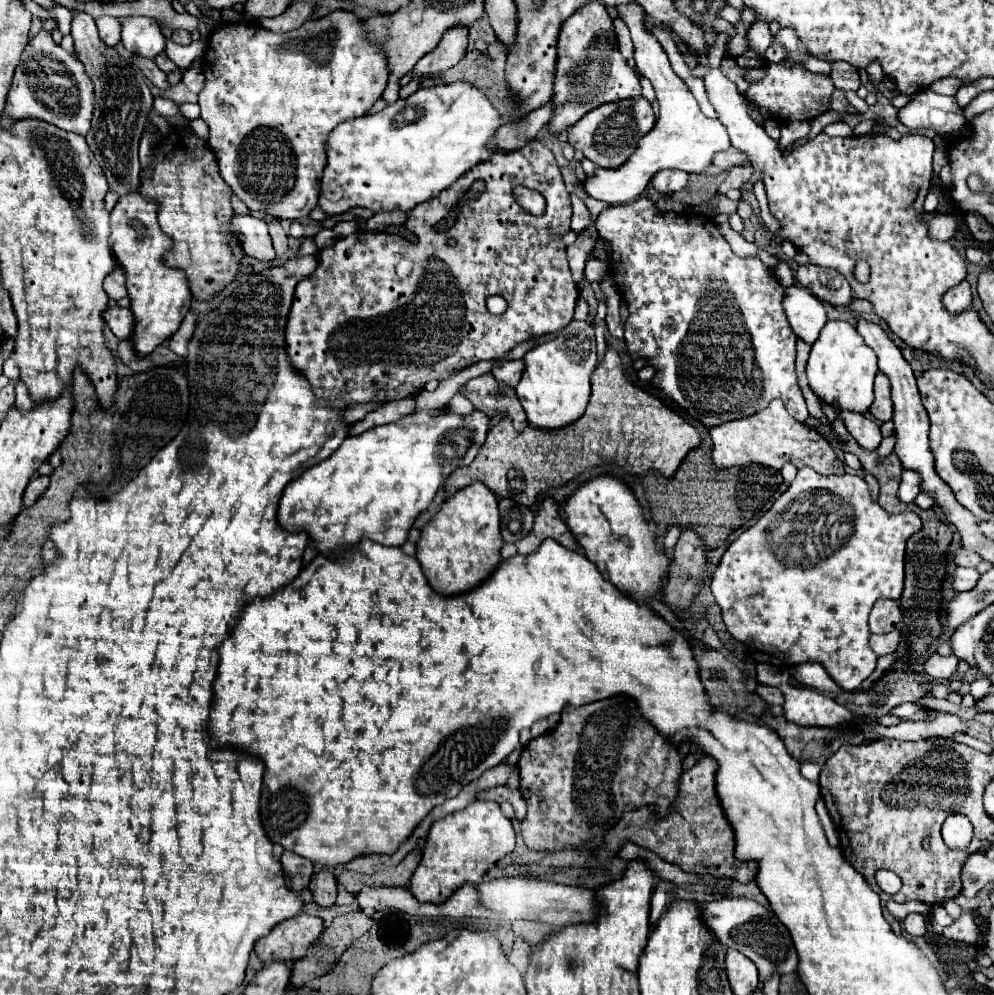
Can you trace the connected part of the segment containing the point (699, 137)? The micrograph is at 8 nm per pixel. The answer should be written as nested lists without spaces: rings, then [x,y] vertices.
[[[622,4],[622,6],[618,6],[618,14],[620,14],[620,18],[624,18],[624,22],[630,28],[630,36],[632,36],[634,48],[636,48],[636,52],[634,52],[636,70],[638,70],[638,74],[646,76],[652,82],[652,86],[656,90],[658,104],[660,104],[660,114],[658,114],[656,126],[652,128],[652,132],[648,136],[644,136],[644,140],[640,140],[640,144],[638,144],[636,152],[632,154],[632,160],[628,160],[628,164],[622,164],[620,168],[614,168],[614,170],[598,168],[596,176],[586,178],[584,190],[592,198],[602,200],[610,206],[628,204],[628,202],[636,200],[648,186],[650,178],[662,168],[680,168],[688,174],[704,172],[706,168],[712,166],[714,154],[728,150],[728,144],[730,144],[724,124],[720,120],[706,118],[702,114],[702,110],[700,110],[694,94],[686,86],[686,82],[672,72],[666,52],[662,50],[658,40],[644,28],[644,16],[646,16],[644,8],[640,4]]]

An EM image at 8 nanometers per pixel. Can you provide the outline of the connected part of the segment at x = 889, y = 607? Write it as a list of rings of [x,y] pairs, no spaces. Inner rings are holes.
[[[878,600],[870,612],[868,626],[874,634],[886,634],[900,624],[900,604],[896,600]]]

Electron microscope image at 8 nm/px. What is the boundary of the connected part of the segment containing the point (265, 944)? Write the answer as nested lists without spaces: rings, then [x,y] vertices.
[[[298,914],[294,918],[288,918],[264,938],[260,938],[254,946],[254,952],[264,964],[270,964],[272,960],[286,960],[294,962],[312,946],[312,942],[320,936],[324,930],[324,922],[318,916]]]

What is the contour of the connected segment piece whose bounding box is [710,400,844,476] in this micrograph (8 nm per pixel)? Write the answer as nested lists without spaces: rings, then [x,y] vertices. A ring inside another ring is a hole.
[[[772,400],[766,408],[752,416],[714,426],[710,428],[710,436],[714,442],[712,460],[716,468],[732,468],[756,462],[780,470],[786,462],[792,462],[796,468],[810,466],[822,476],[844,474],[844,464],[842,460],[838,460],[830,440],[826,440],[812,426],[792,418],[782,400]]]

